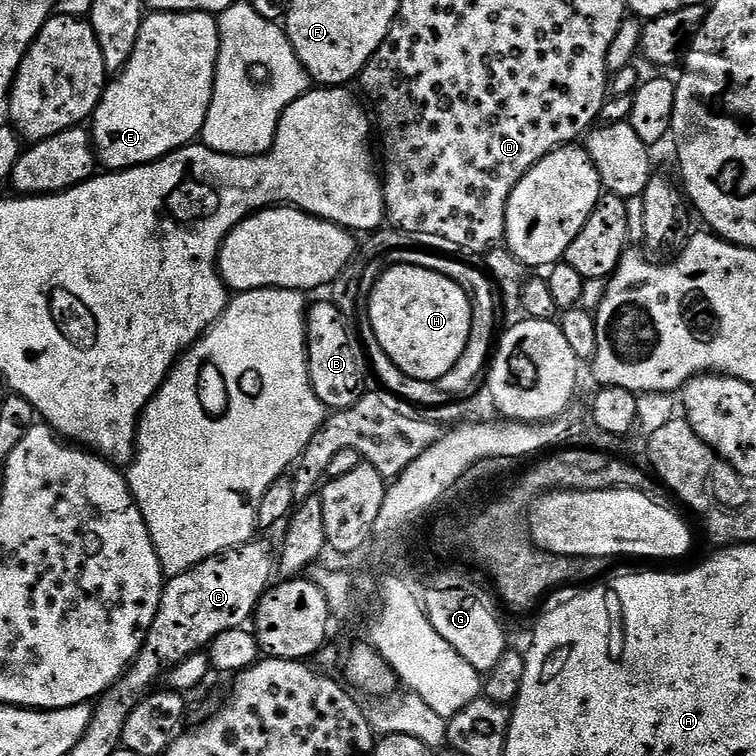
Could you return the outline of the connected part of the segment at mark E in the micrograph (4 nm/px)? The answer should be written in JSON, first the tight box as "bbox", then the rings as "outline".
{"bbox":[90,12,220,172],"outline":[[[152,12],[145,15],[144,24],[138,34],[138,42],[134,54],[128,59],[128,64],[119,73],[120,76],[111,81],[105,87],[104,97],[96,107],[96,113],[91,118],[90,131],[94,143],[94,151],[98,157],[98,164],[101,169],[110,172],[125,172],[127,168],[137,168],[143,164],[152,164],[155,160],[163,160],[172,152],[180,148],[186,148],[203,133],[204,123],[210,110],[210,102],[214,94],[214,82],[216,81],[216,63],[220,53],[220,25],[215,15],[207,12]]]}

